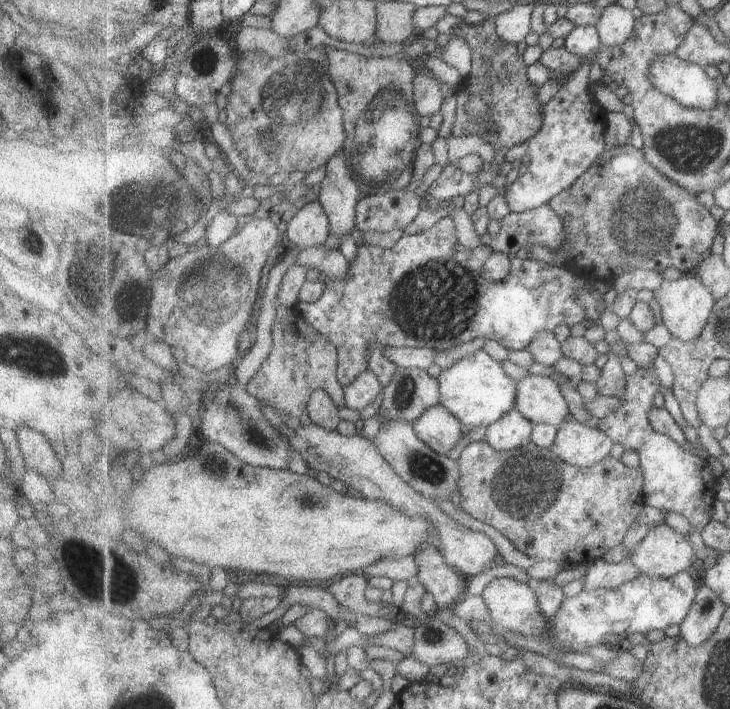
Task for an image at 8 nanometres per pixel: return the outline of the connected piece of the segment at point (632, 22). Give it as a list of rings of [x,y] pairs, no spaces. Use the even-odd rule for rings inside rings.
[[[618,4],[603,9],[601,20],[596,24],[603,46],[625,44],[635,30],[637,11],[628,10]]]

